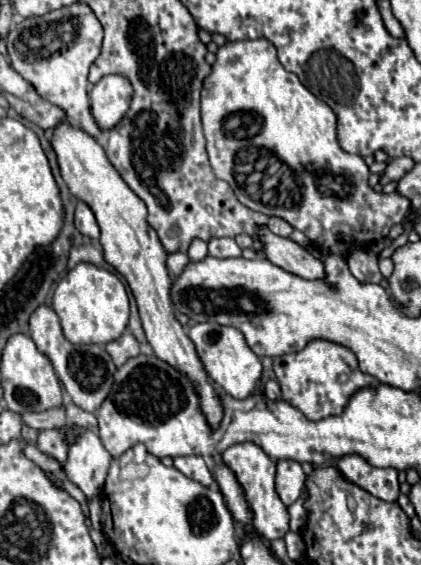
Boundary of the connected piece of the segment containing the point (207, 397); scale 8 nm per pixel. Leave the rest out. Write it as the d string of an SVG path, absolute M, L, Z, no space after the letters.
M64 122L64 124L56 126L52 146L58 154L60 172L62 172L64 182L68 184L70 192L76 198L84 200L92 208L92 212L98 220L100 244L104 248L104 260L108 264L112 264L128 280L128 286L138 304L138 312L142 318L142 326L144 326L148 344L152 346L154 354L160 360L164 360L166 364L170 364L178 372L182 372L192 382L192 386L200 398L200 412L206 418L208 426L212 430L216 430L224 416L222 400L196 354L194 342L188 338L186 330L176 320L174 302L170 298L170 288L172 288L174 280L166 268L168 254L166 254L156 230L146 220L148 218L146 204L128 188L128 184L124 184L120 174L112 168L110 160L106 158L104 148L92 136L88 136L84 130L72 128L68 122Z

